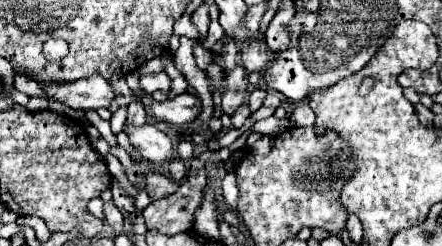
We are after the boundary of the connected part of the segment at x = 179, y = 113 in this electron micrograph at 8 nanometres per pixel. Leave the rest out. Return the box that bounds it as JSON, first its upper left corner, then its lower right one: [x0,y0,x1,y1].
[143,93,201,125]

